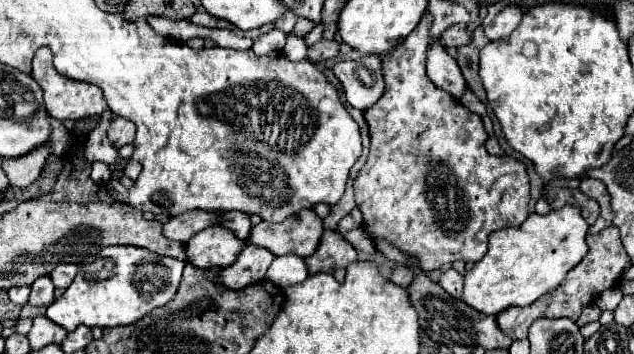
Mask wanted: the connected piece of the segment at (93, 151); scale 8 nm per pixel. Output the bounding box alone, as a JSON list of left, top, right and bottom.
[85,108,119,164]

